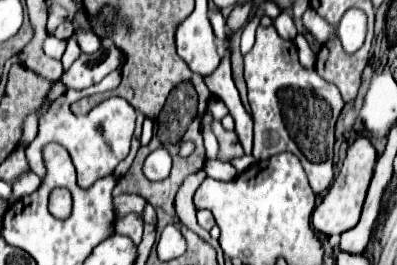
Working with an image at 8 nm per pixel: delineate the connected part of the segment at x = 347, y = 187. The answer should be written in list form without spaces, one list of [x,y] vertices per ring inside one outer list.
[[[366,135],[358,137],[348,147],[348,153],[346,153],[346,159],[344,159],[344,165],[342,165],[338,177],[334,179],[334,183],[332,183],[330,191],[326,193],[326,197],[322,199],[322,203],[312,213],[312,225],[316,231],[326,233],[326,235],[340,235],[358,223],[360,211],[362,211],[362,205],[366,199],[366,191],[370,187],[370,179],[374,173],[376,159],[378,159],[378,153],[370,141],[370,137],[366,137]]]

